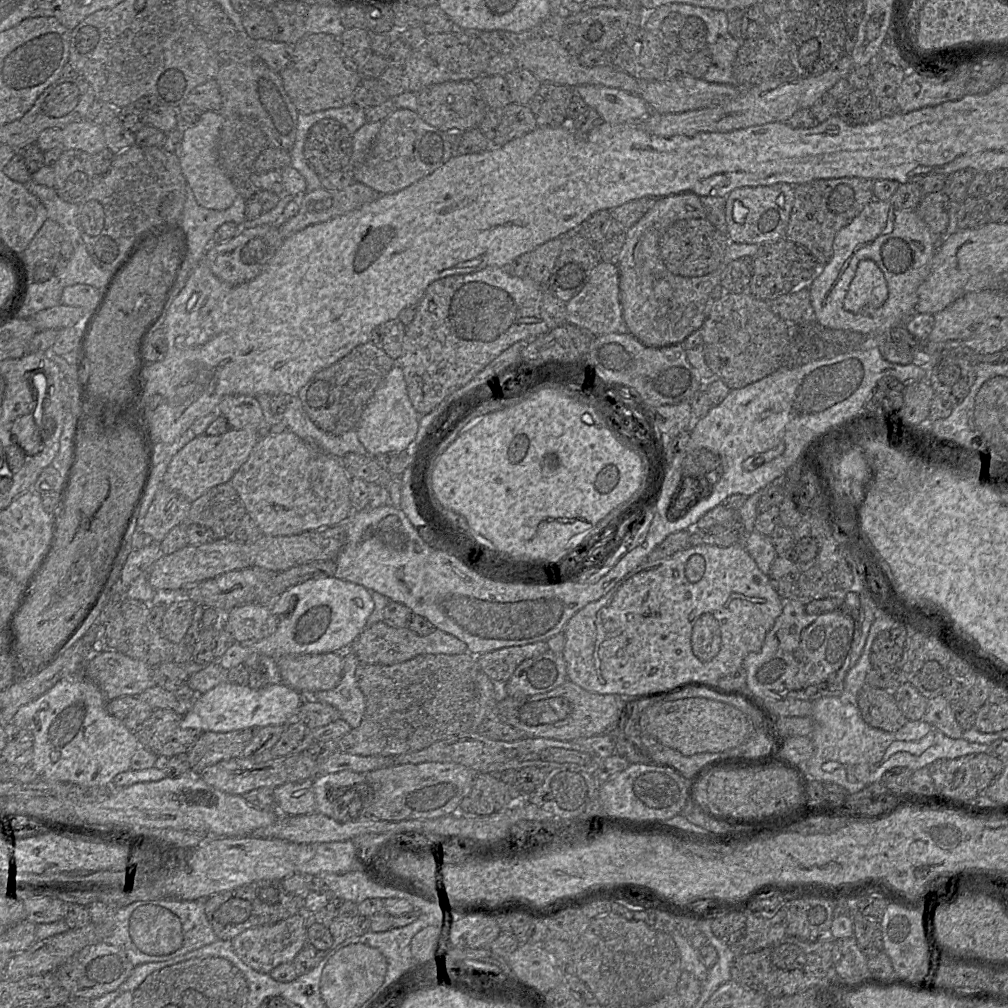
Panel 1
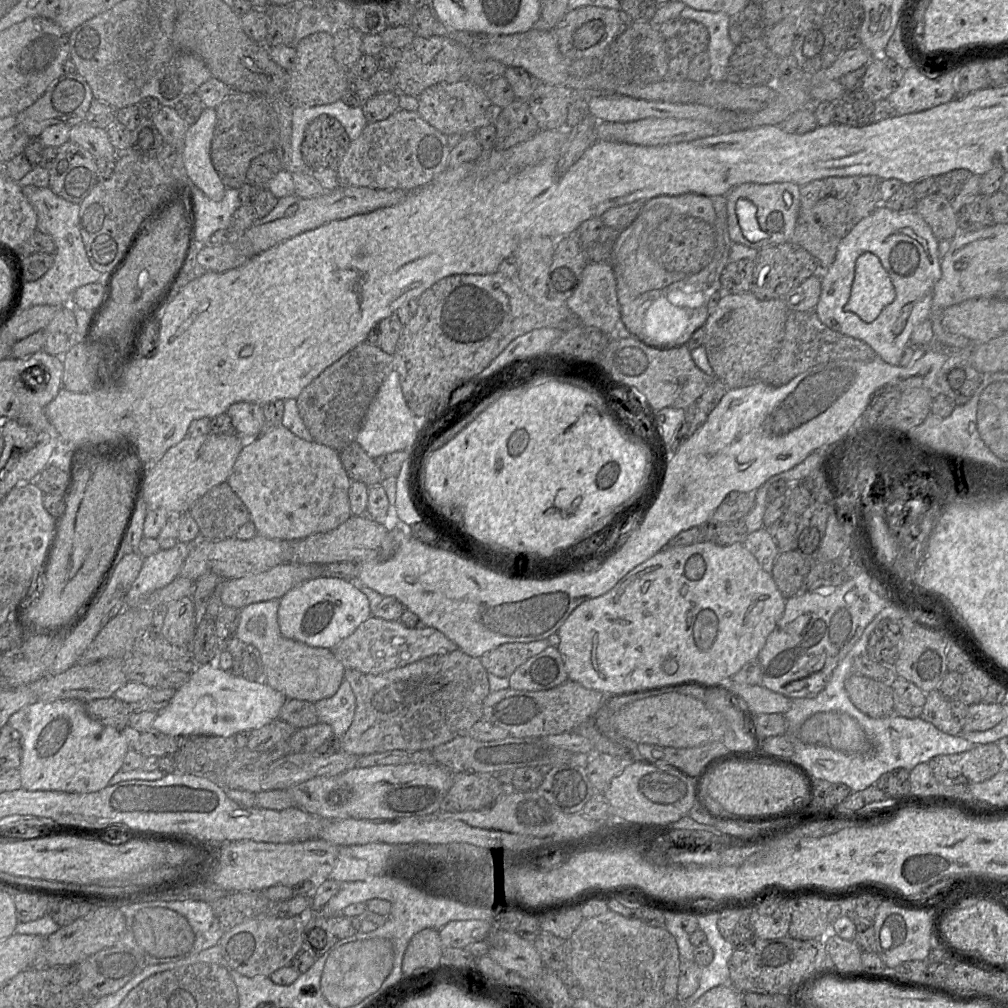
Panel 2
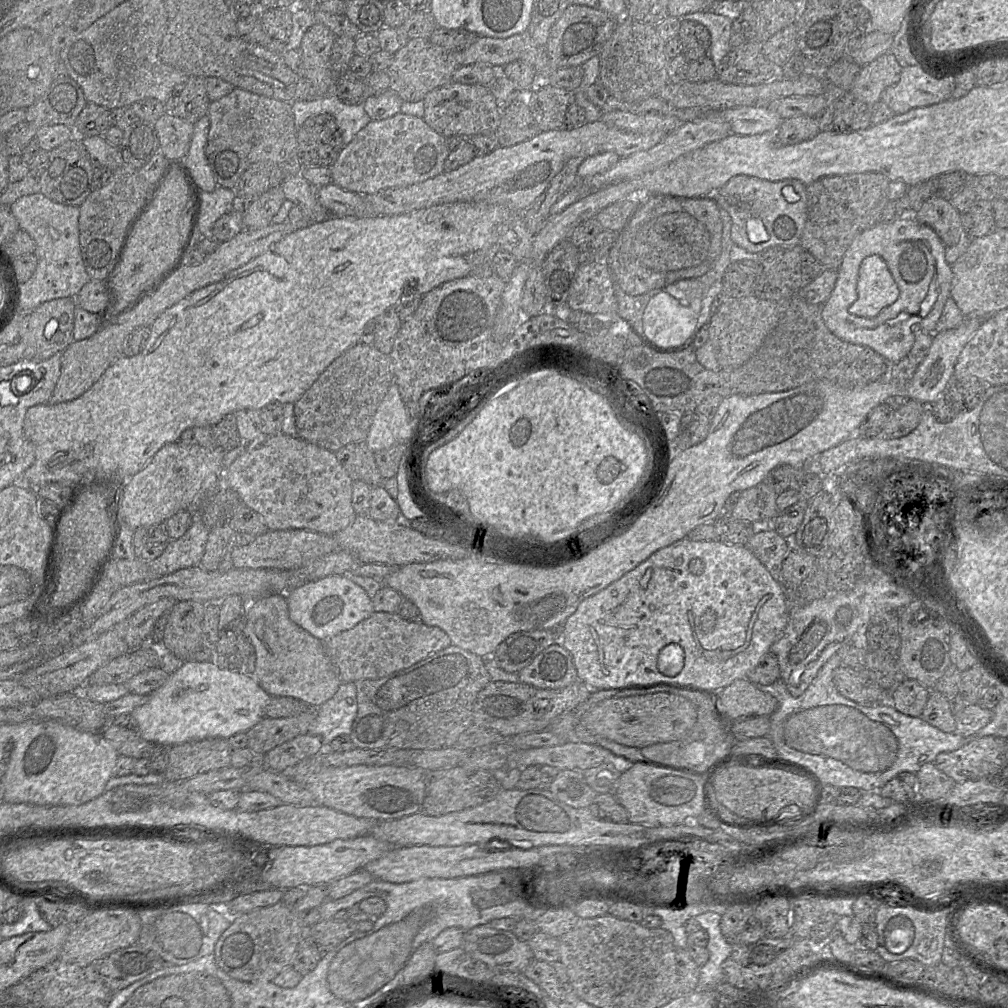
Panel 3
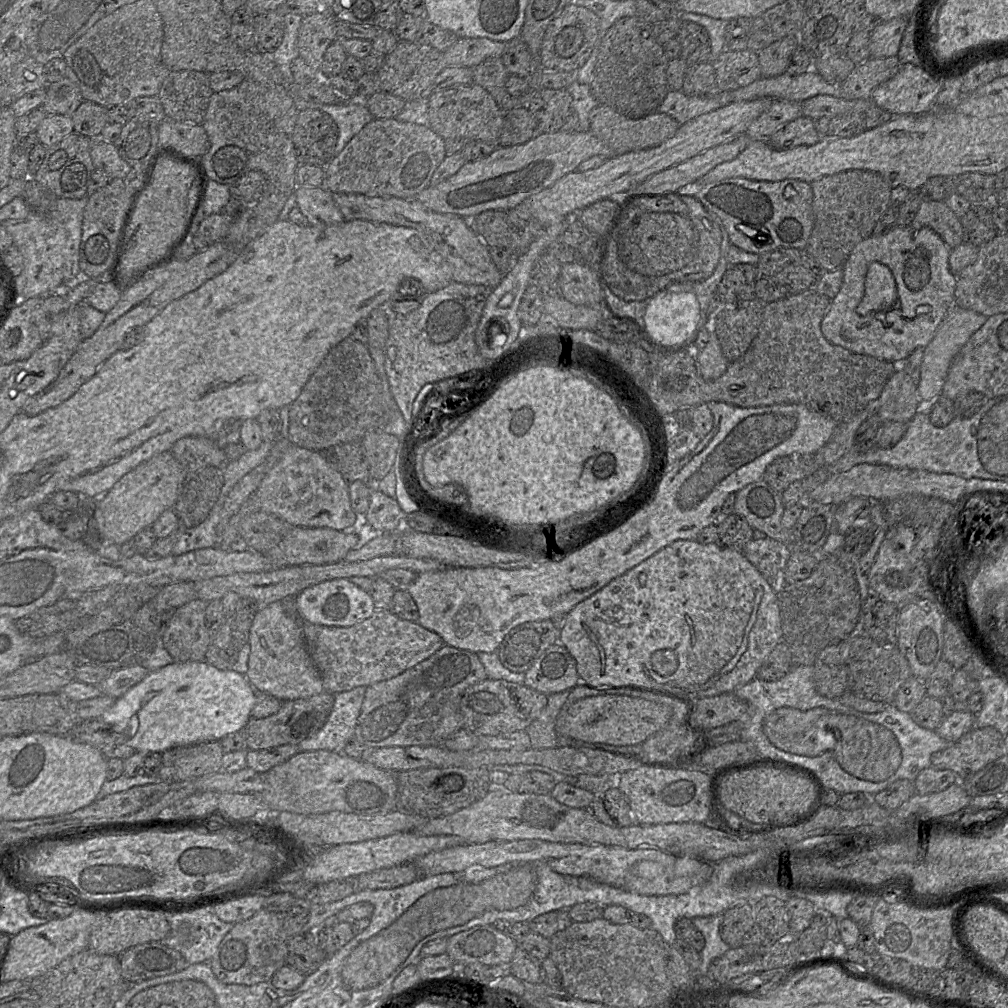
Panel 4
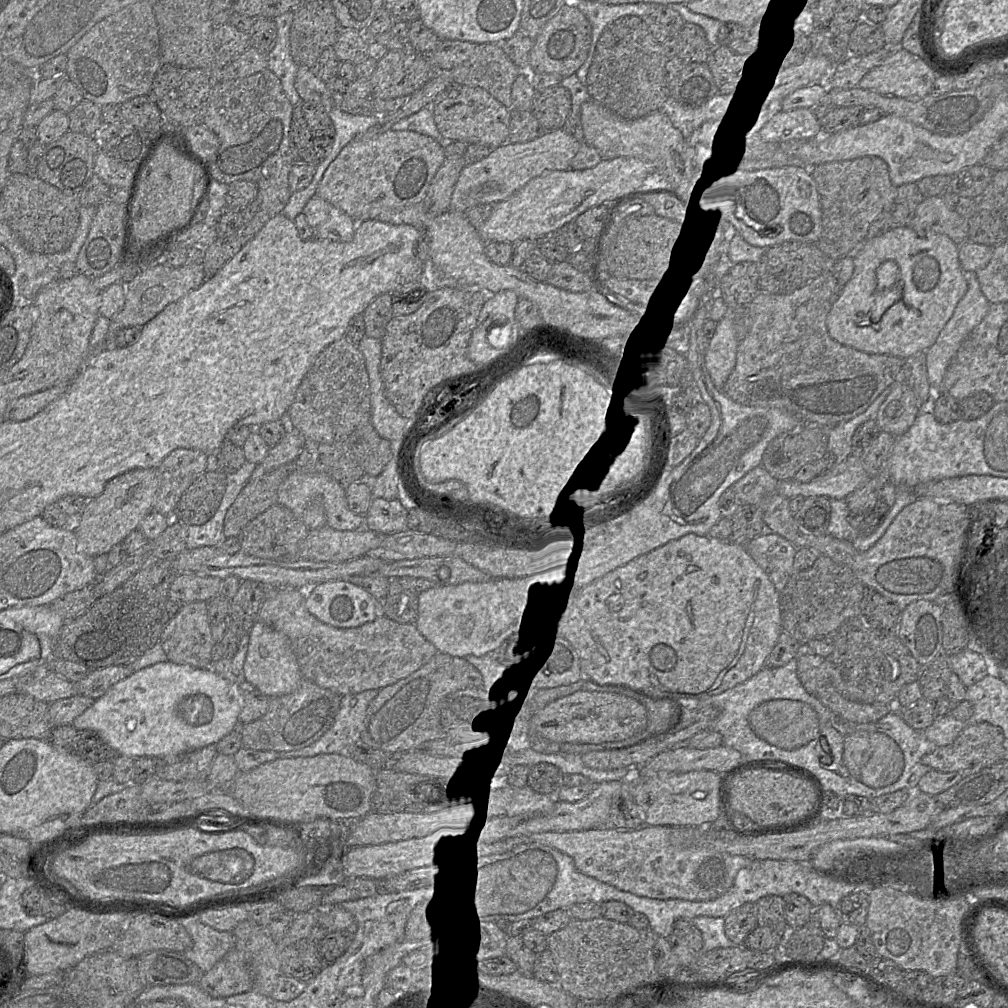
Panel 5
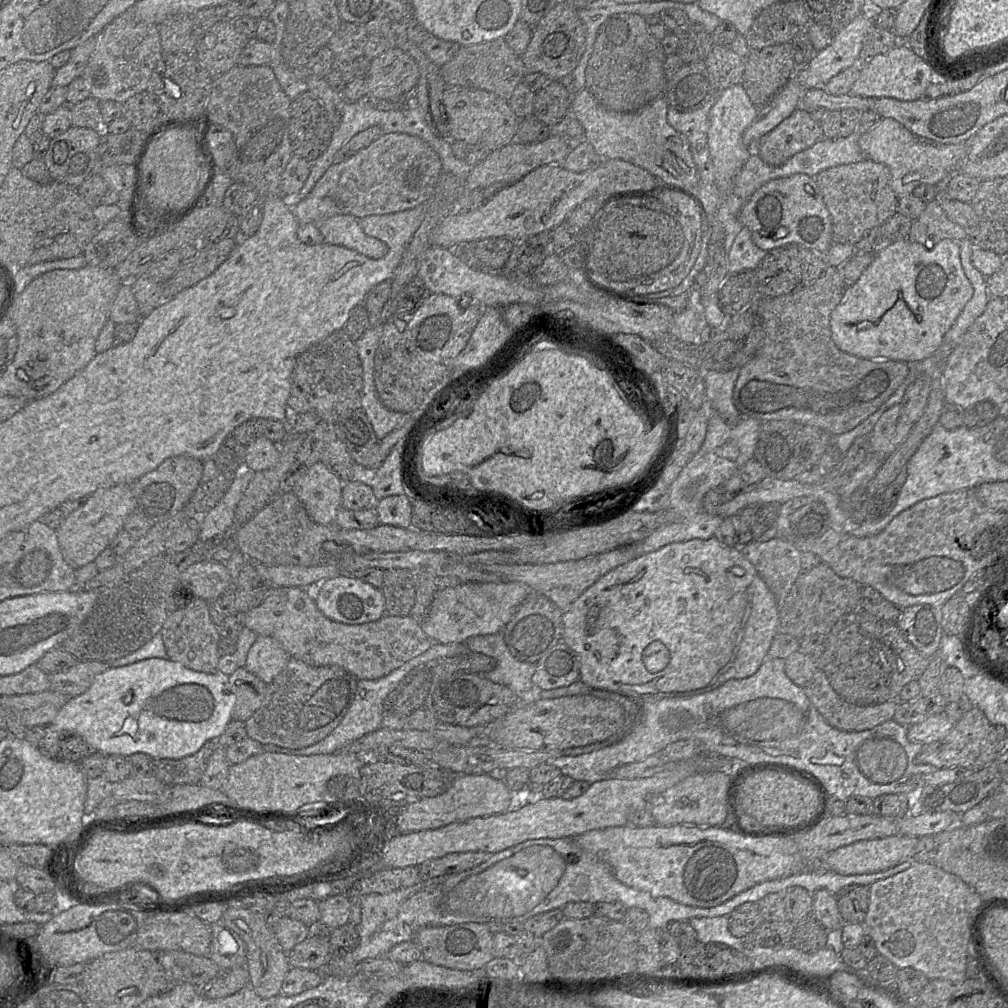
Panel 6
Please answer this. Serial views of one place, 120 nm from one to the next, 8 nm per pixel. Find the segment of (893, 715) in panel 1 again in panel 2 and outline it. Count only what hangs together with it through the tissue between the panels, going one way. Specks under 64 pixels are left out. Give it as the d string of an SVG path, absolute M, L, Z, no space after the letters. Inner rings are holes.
M851 674L845 680L845 689L854 706L865 715L883 718L894 714L891 685L859 674Z

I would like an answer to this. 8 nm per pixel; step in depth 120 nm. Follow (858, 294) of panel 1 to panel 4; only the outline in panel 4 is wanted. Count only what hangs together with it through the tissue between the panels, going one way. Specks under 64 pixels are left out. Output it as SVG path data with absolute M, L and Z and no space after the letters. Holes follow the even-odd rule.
M872 262L868 266L865 293L856 310L859 315L867 315L871 311L881 309L893 302L897 285L891 270L880 262Z

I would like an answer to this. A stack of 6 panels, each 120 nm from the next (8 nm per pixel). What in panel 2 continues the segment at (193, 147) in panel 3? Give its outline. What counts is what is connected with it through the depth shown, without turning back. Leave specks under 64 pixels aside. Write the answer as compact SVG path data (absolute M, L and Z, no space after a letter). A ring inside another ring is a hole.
M205 108L185 133L182 159L191 186L194 185L210 200L217 202L223 199L226 187L211 160L215 123L216 111L213 108Z

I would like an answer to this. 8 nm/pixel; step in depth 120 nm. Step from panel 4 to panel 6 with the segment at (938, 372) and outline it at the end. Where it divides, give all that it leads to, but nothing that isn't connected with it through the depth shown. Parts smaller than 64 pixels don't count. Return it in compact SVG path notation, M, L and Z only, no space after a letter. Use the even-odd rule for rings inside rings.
M968 238L958 242L960 259L965 276L973 287L973 295L965 304L961 313L951 328L945 333L940 351L947 358L952 348L984 312L991 296L988 292L986 277L984 277L971 262L973 245Z

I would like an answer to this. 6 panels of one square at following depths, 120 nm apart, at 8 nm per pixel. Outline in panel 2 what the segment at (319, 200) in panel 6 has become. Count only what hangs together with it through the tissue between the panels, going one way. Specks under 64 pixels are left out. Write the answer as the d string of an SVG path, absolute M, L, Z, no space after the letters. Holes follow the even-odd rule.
M398 109L385 120L369 123L358 139L351 141L336 169L339 187L411 192L448 168L450 151L446 135L425 122L417 112Z

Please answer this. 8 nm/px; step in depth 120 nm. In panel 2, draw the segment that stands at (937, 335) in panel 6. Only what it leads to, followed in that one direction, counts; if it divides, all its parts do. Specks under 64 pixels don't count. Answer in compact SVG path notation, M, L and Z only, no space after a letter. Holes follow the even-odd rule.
M880 204L843 238L832 265L819 273L821 294L814 312L830 329L867 343L883 361L899 366L903 351L910 344L914 328L932 314L933 289L941 277L938 245L939 241L931 228L918 213L899 213ZM864 253L878 257L896 292L892 303L883 308L870 323L844 309L850 298L856 261Z

